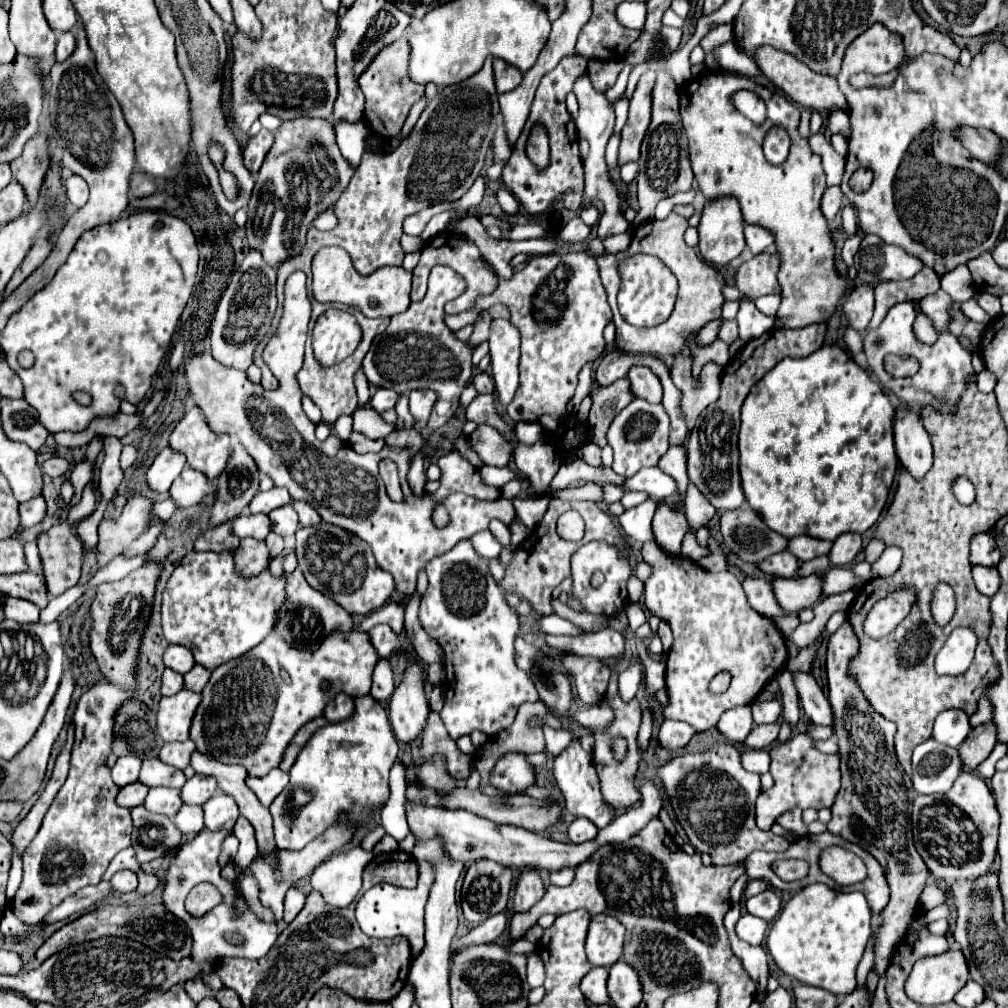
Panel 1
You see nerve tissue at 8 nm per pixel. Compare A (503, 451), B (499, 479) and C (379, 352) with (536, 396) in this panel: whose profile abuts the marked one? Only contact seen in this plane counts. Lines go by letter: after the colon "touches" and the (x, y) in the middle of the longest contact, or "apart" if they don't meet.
A: apart
B: apart
C: touches (446, 324)

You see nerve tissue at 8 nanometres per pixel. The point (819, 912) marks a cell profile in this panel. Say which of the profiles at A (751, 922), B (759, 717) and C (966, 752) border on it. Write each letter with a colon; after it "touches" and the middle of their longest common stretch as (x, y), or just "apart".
A: touches (766, 933)
B: apart
C: apart

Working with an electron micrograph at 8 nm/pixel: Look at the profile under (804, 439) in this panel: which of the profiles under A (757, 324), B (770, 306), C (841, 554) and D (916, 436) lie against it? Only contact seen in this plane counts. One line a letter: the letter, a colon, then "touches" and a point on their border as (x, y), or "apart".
A: apart
B: apart
C: touches (849, 531)
D: touches (893, 438)

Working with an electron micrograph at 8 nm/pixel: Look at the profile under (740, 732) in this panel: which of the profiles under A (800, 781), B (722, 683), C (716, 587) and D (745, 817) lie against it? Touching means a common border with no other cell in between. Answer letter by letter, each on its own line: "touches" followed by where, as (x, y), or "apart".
A: apart
B: apart
C: touches (728, 710)
D: touches (729, 742)

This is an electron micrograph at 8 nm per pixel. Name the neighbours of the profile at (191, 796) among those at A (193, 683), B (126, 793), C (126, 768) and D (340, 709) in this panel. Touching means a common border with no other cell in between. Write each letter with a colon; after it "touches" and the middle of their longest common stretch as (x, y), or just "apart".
A: apart
B: apart
C: apart
D: apart

